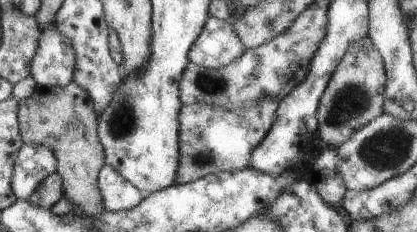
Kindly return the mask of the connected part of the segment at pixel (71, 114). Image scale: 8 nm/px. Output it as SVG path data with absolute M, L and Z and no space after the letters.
M73 82L50 88L35 87L29 97L18 101L16 118L23 144L50 148L54 153L62 195L73 206L72 212L81 211L87 216L96 216L104 211L97 187L104 155L96 134L97 115L87 92Z

